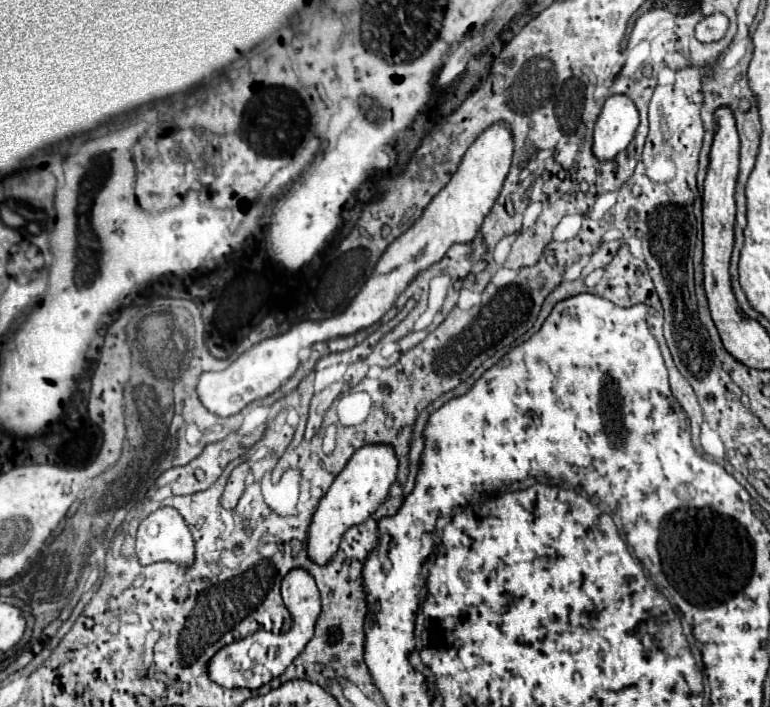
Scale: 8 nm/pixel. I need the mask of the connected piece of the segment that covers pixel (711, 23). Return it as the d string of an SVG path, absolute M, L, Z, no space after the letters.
M713 13L709 17L703 17L703 21L697 23L695 37L703 43L719 41L727 33L727 27L729 27L729 19L723 13Z

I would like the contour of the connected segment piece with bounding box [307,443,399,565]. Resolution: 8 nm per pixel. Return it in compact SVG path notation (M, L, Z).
M389 443L363 445L361 449L353 453L353 457L337 475L329 491L321 497L319 507L313 515L313 523L309 527L307 549L309 549L309 557L315 563L319 565L329 563L329 559L333 559L333 555L337 553L343 533L355 523L363 523L377 511L377 507L387 499L389 489L397 479L397 467L399 467L399 459L395 455L393 445Z

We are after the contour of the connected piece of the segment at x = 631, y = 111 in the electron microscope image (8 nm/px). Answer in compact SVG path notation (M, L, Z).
M613 95L605 101L593 131L593 155L599 161L611 161L633 139L639 125L635 103L625 95Z

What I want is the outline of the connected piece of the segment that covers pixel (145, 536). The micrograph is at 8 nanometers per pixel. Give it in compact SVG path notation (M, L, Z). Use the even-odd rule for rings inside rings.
M161 507L141 521L137 529L137 557L141 565L149 565L155 561L171 561L179 567L189 567L195 561L195 539L177 509Z

